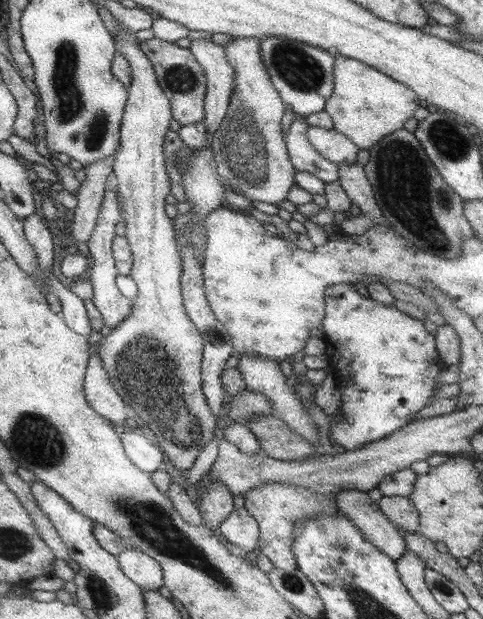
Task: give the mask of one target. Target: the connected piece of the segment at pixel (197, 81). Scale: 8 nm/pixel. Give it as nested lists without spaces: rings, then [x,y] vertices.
[[[150,39],[140,42],[140,50],[144,51],[152,62],[158,75],[159,85],[171,102],[172,118],[182,126],[198,123],[204,120],[206,114],[207,76],[199,61],[188,48],[178,47],[162,39]]]

